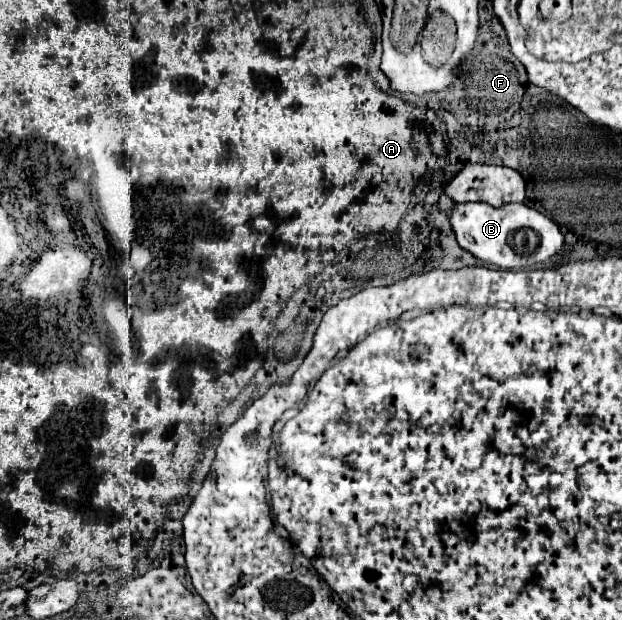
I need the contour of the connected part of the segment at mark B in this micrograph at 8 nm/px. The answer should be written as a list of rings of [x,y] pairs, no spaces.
[[[456,203],[448,213],[448,219],[462,249],[500,269],[532,267],[534,263],[550,259],[564,247],[564,235],[560,233],[558,225],[544,217],[540,211],[522,203],[502,207],[492,207],[484,203]]]

